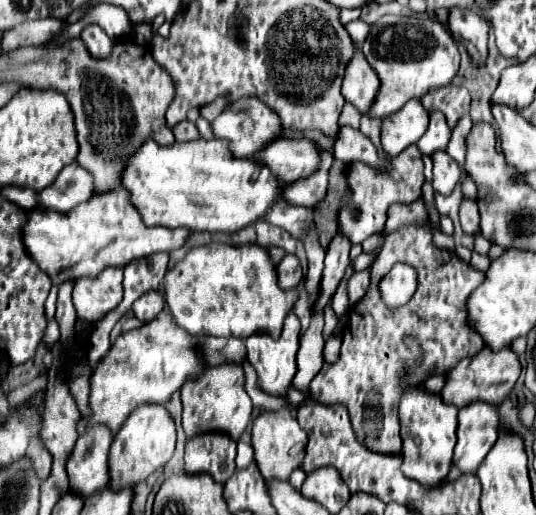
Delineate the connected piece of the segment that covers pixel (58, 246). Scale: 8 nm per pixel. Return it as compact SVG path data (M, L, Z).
M121 187L95 193L89 201L85 201L85 205L77 205L73 213L57 213L47 207L31 209L21 233L29 257L37 261L41 271L53 284L85 275L97 275L105 267L125 267L129 261L147 257L157 251L179 249L189 237L187 229L147 227L141 217L137 217L137 209L129 205L125 189Z

